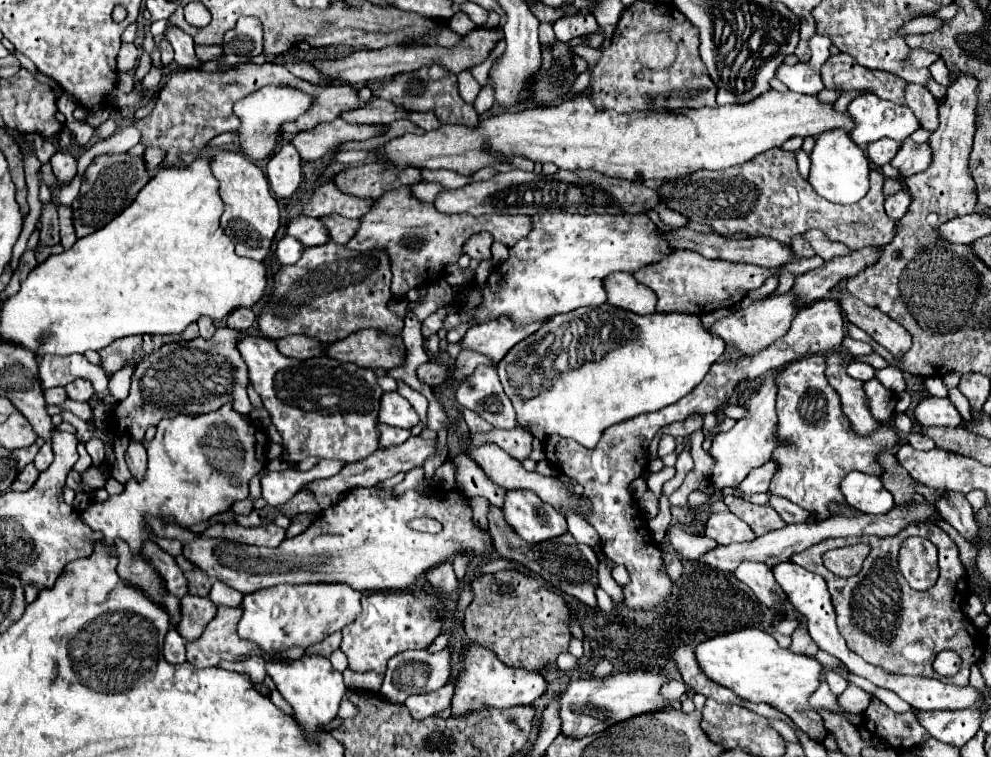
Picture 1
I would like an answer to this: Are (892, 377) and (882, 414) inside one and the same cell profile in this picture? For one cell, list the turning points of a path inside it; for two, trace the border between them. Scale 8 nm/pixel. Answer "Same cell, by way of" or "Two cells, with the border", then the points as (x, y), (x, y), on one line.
Two cells, with the border (875, 377), (888, 390), (899, 395)

